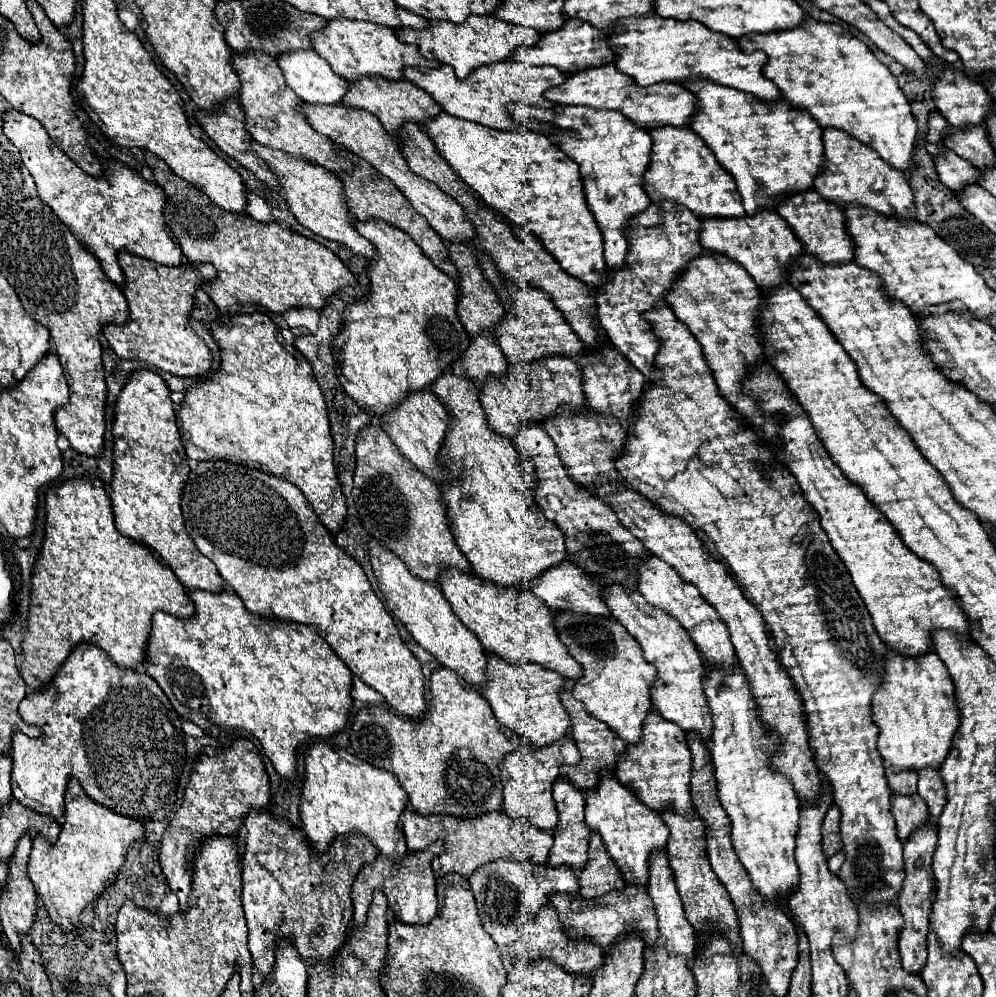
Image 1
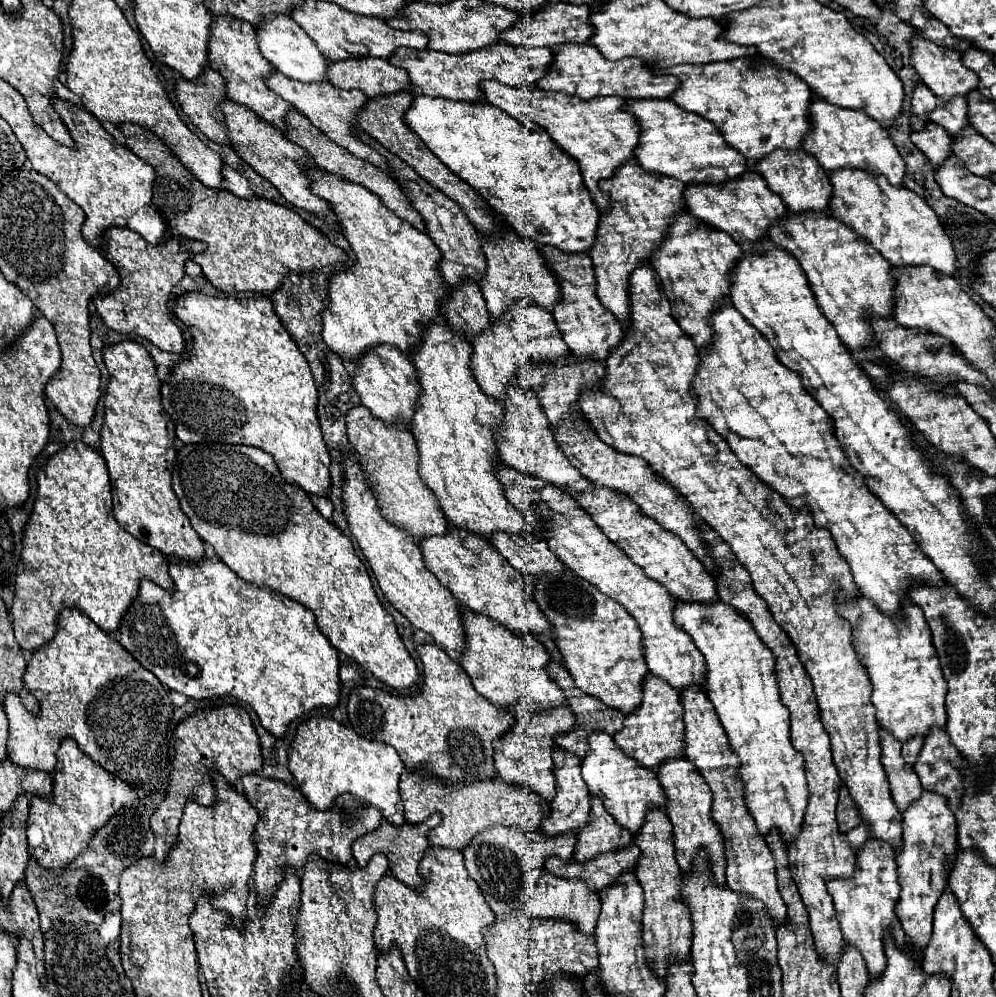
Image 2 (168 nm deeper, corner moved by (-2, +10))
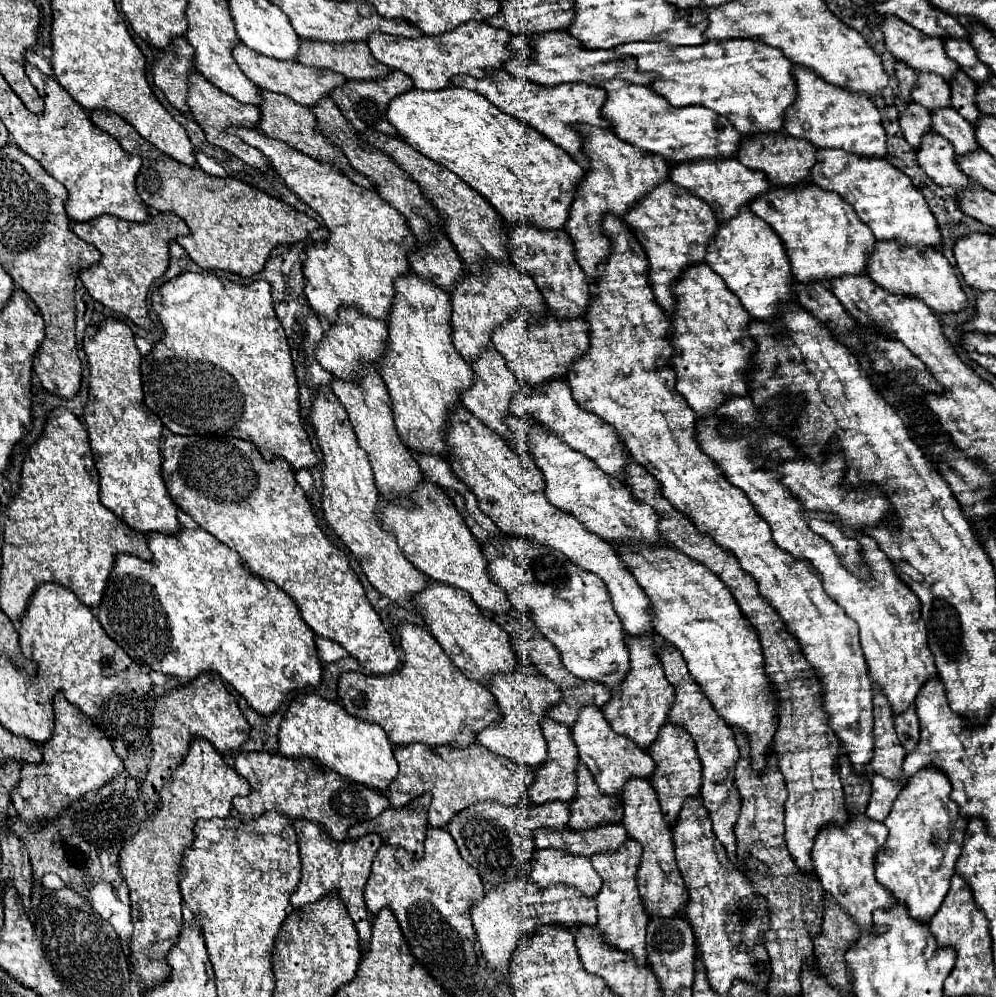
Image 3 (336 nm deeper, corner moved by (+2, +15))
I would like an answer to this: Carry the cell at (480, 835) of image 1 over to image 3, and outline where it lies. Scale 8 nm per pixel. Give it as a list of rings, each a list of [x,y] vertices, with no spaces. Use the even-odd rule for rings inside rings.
[[[412,743],[406,747],[396,747],[394,757],[398,761],[400,773],[388,789],[390,805],[394,809],[406,807],[422,793],[430,793],[432,805],[428,823],[430,827],[440,827],[440,829],[444,829],[452,821],[452,817],[456,817],[460,811],[480,801],[496,801],[506,807],[518,805],[528,795],[528,789],[534,781],[534,771],[530,771],[526,765],[518,765],[480,745],[472,745],[466,749],[450,749],[450,747],[430,749],[422,743]]]

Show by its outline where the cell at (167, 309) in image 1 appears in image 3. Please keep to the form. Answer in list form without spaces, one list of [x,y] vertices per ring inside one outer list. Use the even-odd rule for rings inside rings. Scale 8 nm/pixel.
[[[154,213],[146,223],[130,223],[114,215],[102,215],[84,223],[72,221],[70,227],[82,241],[94,245],[102,253],[98,265],[80,273],[88,293],[104,307],[122,313],[138,327],[152,331],[154,323],[146,309],[148,289],[168,269],[170,241],[178,239],[180,235],[190,235],[190,229],[184,225],[184,221],[176,213]]]

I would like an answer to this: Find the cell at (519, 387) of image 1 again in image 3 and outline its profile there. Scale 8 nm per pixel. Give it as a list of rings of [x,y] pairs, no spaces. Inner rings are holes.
[[[488,261],[486,267],[488,267],[488,271],[484,275],[470,275],[470,271],[466,271],[466,277],[462,279],[462,283],[456,285],[456,289],[450,295],[454,347],[468,363],[474,363],[482,355],[482,351],[492,347],[494,329],[498,325],[504,325],[506,321],[510,321],[510,317],[516,315],[522,307],[526,307],[530,313],[534,313],[538,323],[544,321],[544,313],[546,313],[544,297],[538,291],[532,275],[522,273],[512,263],[502,265],[502,263]]]

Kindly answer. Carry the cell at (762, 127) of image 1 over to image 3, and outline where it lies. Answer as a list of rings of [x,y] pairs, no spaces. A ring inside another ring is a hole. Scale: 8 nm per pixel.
[[[730,39],[730,41],[708,41],[694,47],[676,47],[664,41],[638,41],[638,43],[622,43],[616,49],[616,55],[634,55],[638,59],[638,71],[656,71],[658,81],[654,81],[652,89],[658,91],[670,105],[686,107],[686,105],[702,105],[724,115],[734,129],[742,135],[756,133],[780,133],[784,129],[784,113],[796,99],[794,85],[794,65],[786,59],[780,49],[762,45],[750,39]]]

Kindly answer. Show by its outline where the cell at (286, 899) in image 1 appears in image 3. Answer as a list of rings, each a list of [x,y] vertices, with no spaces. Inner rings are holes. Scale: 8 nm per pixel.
[[[242,751],[236,757],[236,771],[248,779],[252,793],[248,797],[236,797],[234,809],[242,821],[252,823],[268,811],[276,811],[294,821],[312,821],[326,831],[334,841],[346,839],[350,825],[360,819],[374,819],[378,813],[390,807],[388,799],[374,791],[358,785],[350,779],[342,779],[328,769],[318,769],[310,759],[286,759],[276,753],[248,753]]]

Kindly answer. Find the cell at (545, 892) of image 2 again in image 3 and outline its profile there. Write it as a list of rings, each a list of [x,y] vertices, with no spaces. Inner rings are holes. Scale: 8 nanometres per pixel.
[[[554,849],[534,851],[530,879],[538,889],[548,889],[556,883],[566,883],[582,891],[590,899],[596,899],[598,891],[602,889],[602,879],[594,873],[590,859],[558,853]]]

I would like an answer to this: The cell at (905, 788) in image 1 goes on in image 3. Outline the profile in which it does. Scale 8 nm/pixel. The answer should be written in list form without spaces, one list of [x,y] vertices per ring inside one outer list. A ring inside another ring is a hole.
[[[910,709],[910,713],[902,713],[902,717],[896,717],[894,723],[896,723],[896,733],[902,747],[910,753],[920,739],[920,725],[918,725],[916,711]]]

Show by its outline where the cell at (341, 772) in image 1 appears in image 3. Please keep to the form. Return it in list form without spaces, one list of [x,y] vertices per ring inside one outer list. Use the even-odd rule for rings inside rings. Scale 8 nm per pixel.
[[[318,695],[296,697],[280,725],[278,751],[288,759],[312,759],[318,767],[326,767],[346,779],[362,783],[370,789],[386,793],[398,775],[394,749],[380,725],[364,723],[344,713],[338,703],[326,701]]]

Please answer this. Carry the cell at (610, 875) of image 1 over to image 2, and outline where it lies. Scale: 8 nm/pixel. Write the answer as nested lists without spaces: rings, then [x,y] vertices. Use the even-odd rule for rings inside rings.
[[[592,794],[592,808],[590,808],[590,826],[586,830],[578,830],[574,860],[586,862],[602,852],[612,852],[624,848],[632,842],[632,836],[622,830],[614,822],[614,818],[604,810],[602,802]]]

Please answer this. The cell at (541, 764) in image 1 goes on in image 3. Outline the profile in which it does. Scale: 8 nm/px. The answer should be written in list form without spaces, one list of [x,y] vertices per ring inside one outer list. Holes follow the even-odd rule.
[[[514,671],[506,675],[494,675],[490,679],[490,691],[500,705],[500,717],[494,725],[478,733],[478,743],[498,755],[504,755],[516,763],[528,765],[530,769],[536,771],[540,765],[544,765],[548,757],[546,739],[542,735],[542,719],[546,717],[552,705],[558,705],[558,701],[562,701],[560,689],[552,681],[546,681],[546,677],[542,675],[532,677],[532,675]]]

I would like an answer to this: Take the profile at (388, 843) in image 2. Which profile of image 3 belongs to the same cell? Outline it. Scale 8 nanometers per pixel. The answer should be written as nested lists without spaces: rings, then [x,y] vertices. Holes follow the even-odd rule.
[[[426,793],[414,799],[410,805],[402,809],[386,809],[376,819],[358,823],[348,829],[348,839],[360,839],[370,833],[378,833],[384,843],[396,843],[398,847],[414,853],[414,857],[422,855],[422,845],[428,829],[428,807],[432,797]]]

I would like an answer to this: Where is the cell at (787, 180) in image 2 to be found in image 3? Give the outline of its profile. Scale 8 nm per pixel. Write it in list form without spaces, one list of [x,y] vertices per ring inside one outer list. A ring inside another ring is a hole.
[[[786,131],[778,133],[778,137],[744,137],[742,149],[738,149],[738,161],[748,169],[764,171],[768,181],[776,187],[794,187],[808,183],[810,171],[816,163],[816,149],[808,141],[790,137]]]

